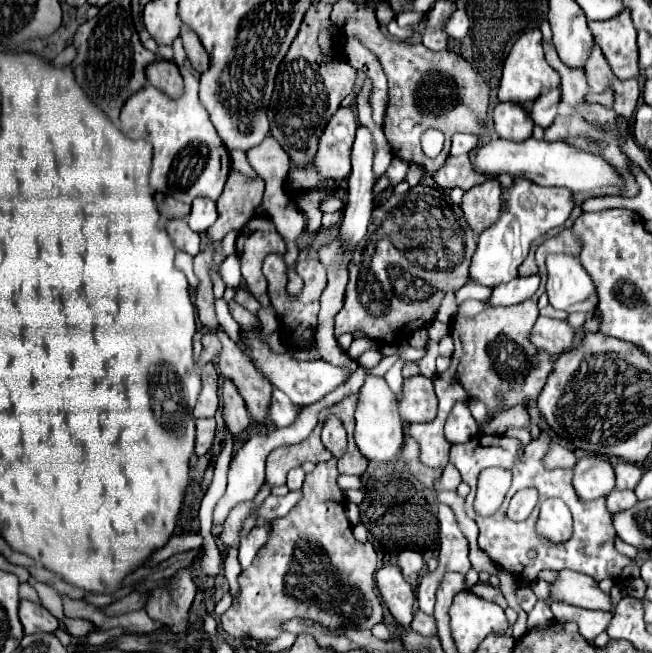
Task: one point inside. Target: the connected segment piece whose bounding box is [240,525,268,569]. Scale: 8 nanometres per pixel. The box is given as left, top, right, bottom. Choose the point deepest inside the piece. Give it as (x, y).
(255, 539)

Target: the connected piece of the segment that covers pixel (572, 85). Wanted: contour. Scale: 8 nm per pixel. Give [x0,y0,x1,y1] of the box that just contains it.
[544,43,588,107]

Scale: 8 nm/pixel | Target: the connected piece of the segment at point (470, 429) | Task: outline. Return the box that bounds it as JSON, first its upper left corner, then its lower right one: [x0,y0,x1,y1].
[444,401,478,443]

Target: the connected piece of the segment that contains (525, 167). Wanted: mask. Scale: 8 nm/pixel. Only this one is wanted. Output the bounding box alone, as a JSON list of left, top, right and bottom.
[472,137,622,191]

